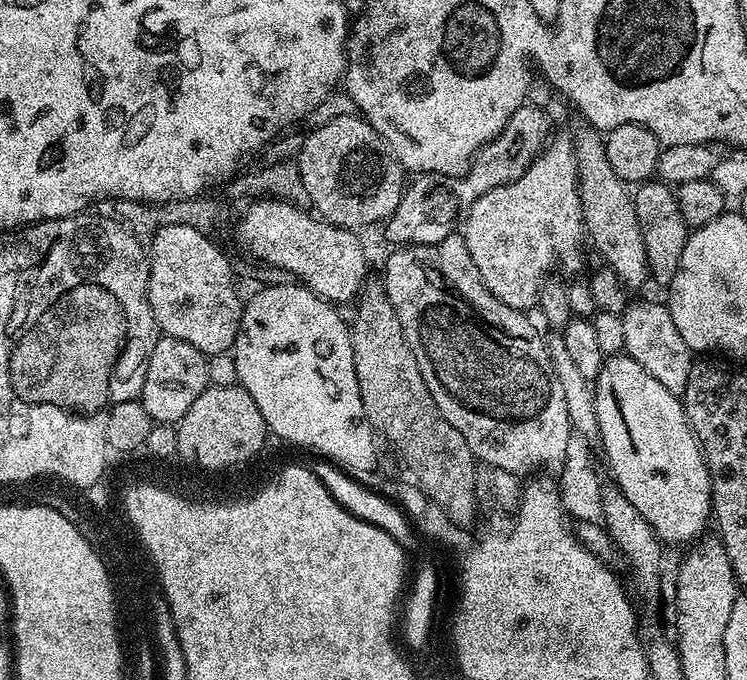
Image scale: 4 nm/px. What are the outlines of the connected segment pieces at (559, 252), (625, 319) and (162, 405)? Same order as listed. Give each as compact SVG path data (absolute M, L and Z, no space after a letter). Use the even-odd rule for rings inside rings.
M553 135L540 149L540 154L533 158L532 165L524 171L522 178L482 194L482 198L470 206L468 215L462 221L462 235L466 250L470 250L470 258L474 258L474 266L478 266L478 274L486 290L490 290L498 302L522 313L527 313L528 308L537 307L540 289L549 279L548 267L555 260L564 264L568 272L578 271L580 247L586 244L586 229L571 135Z
M633 299L624 309L620 321L626 337L624 352L627 356L634 358L634 362L638 362L638 366L642 366L646 374L662 382L662 386L666 386L670 394L683 397L694 363L694 353L686 346L686 342L682 342L682 334L678 334L678 326L674 326L674 318L670 314L667 303L660 301L659 304L656 300Z
M161 335L156 341L154 350L148 355L144 372L144 381L140 384L140 393L138 399L140 405L146 410L146 414L150 416L152 421L157 424L175 425L182 418L182 414L186 414L186 410L190 410L190 406L194 403L194 398L198 398L198 394L202 394L210 386L208 378L208 361L209 357L202 354L202 350L194 350L194 346L190 346L190 342L182 342L173 336Z

